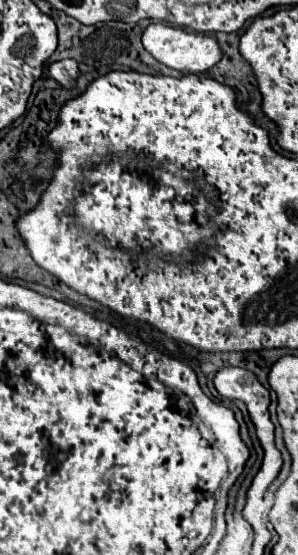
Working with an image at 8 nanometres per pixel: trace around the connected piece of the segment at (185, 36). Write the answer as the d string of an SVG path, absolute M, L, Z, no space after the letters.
M164 23L148 25L142 35L142 45L154 55L154 59L182 73L204 73L222 59L222 51L212 35L200 35L200 33L192 33L192 31L164 25Z

